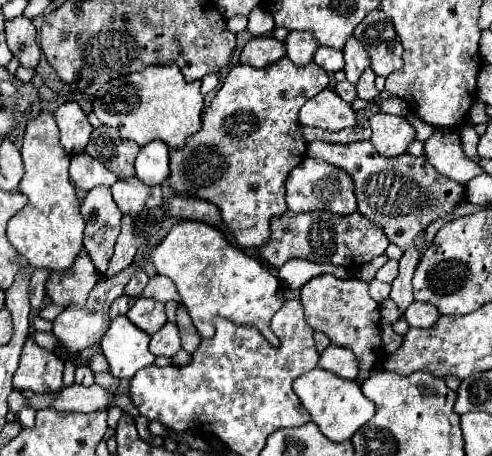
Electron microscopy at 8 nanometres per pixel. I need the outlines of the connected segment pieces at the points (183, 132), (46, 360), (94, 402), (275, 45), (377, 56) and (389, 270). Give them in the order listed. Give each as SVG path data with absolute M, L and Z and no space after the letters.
M177 64L171 66L147 66L141 72L133 72L121 78L107 82L93 98L93 112L105 126L113 126L119 130L123 140L133 140L139 146L149 144L151 140L163 140L169 148L185 146L187 138L193 136L201 128L201 112L203 112L203 94L201 82L185 82Z
M31 336L27 338L19 368L13 378L17 390L33 390L35 394L59 392L63 388L63 360L53 352L37 346Z
M71 384L63 388L57 398L51 402L51 408L55 408L59 414L69 414L69 412L93 412L101 408L109 408L109 400L113 394L109 394L105 388L93 384L89 388L81 384Z
M257 36L251 38L243 52L241 52L241 64L249 64L253 68L265 68L285 56L285 46L273 38L273 36Z
M381 10L369 12L353 30L353 36L365 46L371 58L371 68L377 76L389 76L403 66L403 46L393 24Z
M387 260L379 270L377 270L377 280L381 280L381 282L387 282L387 284L391 284L395 278L397 278L397 274L399 274L399 262L397 260Z

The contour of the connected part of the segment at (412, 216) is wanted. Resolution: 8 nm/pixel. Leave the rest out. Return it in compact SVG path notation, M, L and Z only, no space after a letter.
M369 140L353 144L311 142L307 148L307 156L347 170L355 182L359 212L377 222L389 242L397 244L403 252L413 246L417 234L421 234L431 222L451 214L459 204L467 200L465 184L453 182L451 178L439 174L425 156L399 154L397 158L385 158L377 154Z

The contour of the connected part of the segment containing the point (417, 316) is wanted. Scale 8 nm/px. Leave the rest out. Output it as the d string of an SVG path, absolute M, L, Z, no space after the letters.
M413 302L409 306L409 310L405 310L405 320L409 318L409 326L417 326L417 328L429 328L437 322L439 312L433 304L427 302Z

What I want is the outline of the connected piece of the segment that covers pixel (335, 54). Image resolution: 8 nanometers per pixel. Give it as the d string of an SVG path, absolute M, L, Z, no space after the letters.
M325 46L317 48L317 52L313 54L313 62L317 66L321 66L325 72L337 72L345 66L343 52L335 50L335 48L325 48Z

